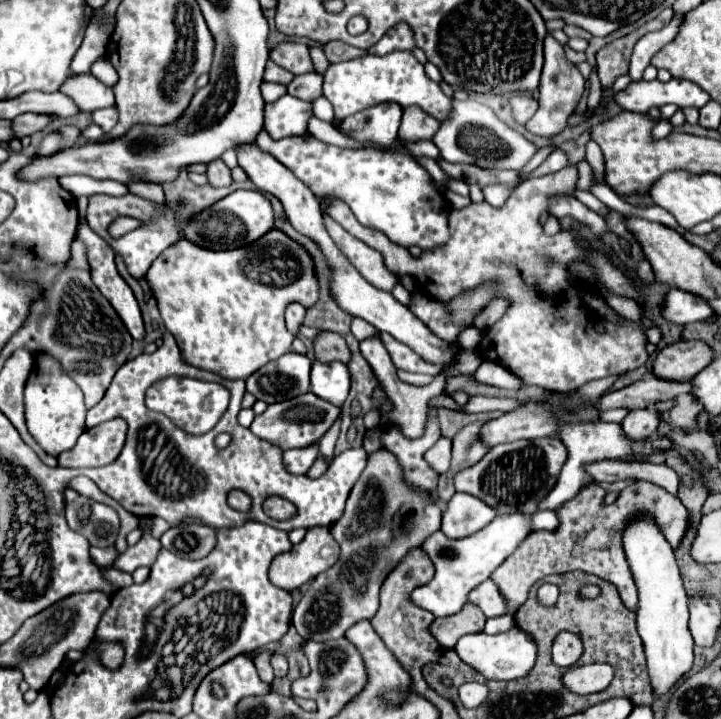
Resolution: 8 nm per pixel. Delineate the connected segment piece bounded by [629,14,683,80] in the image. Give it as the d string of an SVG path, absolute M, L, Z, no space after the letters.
M675 14L673 20L671 20L665 28L661 28L661 30L657 30L657 32L645 34L645 36L635 44L635 50L633 50L633 56L631 56L631 68L629 68L629 76L631 76L633 80L641 80L643 70L649 66L651 58L653 58L665 44L669 44L669 42L677 36L681 24L683 24L683 16Z

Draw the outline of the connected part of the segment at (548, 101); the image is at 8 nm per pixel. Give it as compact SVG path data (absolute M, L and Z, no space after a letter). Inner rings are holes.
M545 36L545 66L541 72L541 86L539 86L539 110L535 112L535 116L527 122L527 130L531 134L543 136L543 138L553 138L557 134L561 134L567 126L567 118L569 114L577 108L579 98L585 92L585 78L581 76L581 72L567 62L563 46L553 38L553 36Z

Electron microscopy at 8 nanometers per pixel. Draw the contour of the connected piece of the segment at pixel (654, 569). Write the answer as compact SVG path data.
M637 516L625 528L623 548L639 588L637 628L647 654L651 688L655 696L663 696L693 666L693 638L687 628L689 622L687 594L675 564L673 548L669 546L669 542L665 542L665 536L661 534L661 530L657 530L657 526L649 518Z

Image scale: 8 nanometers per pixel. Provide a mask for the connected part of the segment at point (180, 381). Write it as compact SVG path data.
M169 376L169 378L157 380L157 384L151 384L147 388L145 404L149 410L165 414L187 434L197 436L197 434L209 432L219 422L221 414L227 410L229 392L221 384L201 382L201 380L193 380L193 378L185 378L185 376Z

